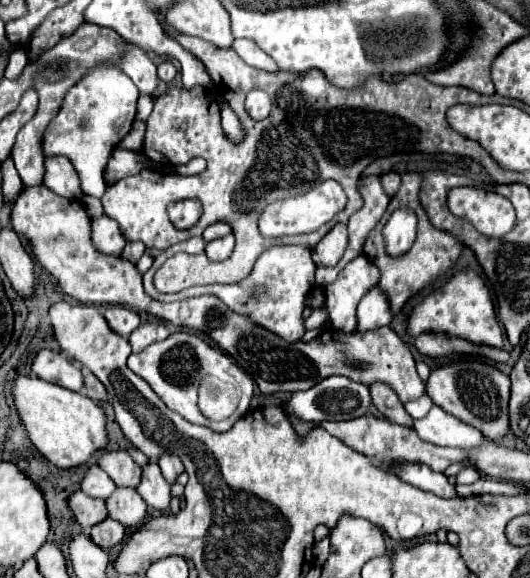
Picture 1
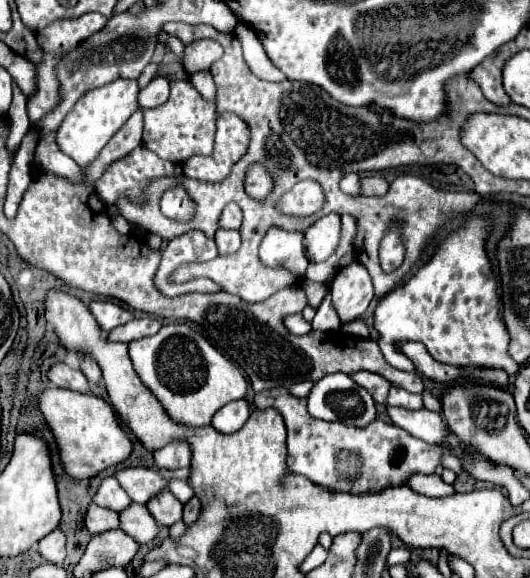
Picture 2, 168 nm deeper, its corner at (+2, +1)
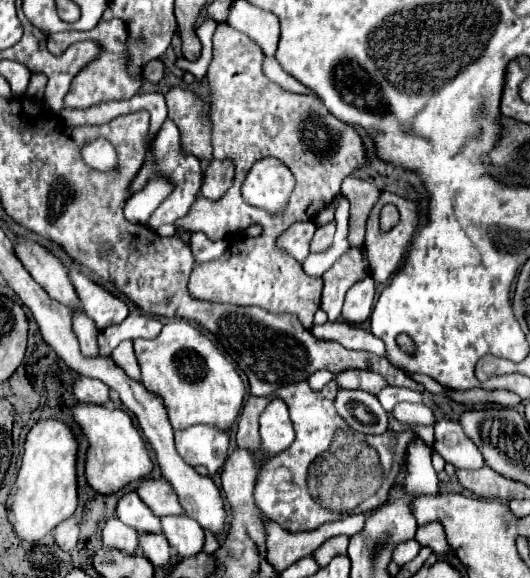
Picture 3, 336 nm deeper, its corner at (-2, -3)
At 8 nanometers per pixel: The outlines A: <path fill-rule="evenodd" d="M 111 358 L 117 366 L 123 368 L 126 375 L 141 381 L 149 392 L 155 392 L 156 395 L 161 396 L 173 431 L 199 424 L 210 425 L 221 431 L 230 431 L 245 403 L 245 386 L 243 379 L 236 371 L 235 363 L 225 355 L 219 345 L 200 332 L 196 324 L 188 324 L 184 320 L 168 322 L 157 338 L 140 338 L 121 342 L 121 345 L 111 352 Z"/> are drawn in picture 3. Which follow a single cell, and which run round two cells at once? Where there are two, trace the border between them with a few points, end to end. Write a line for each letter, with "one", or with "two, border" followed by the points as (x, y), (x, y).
A: two, border (133, 341), (132, 347), (140, 368), (141, 380)

